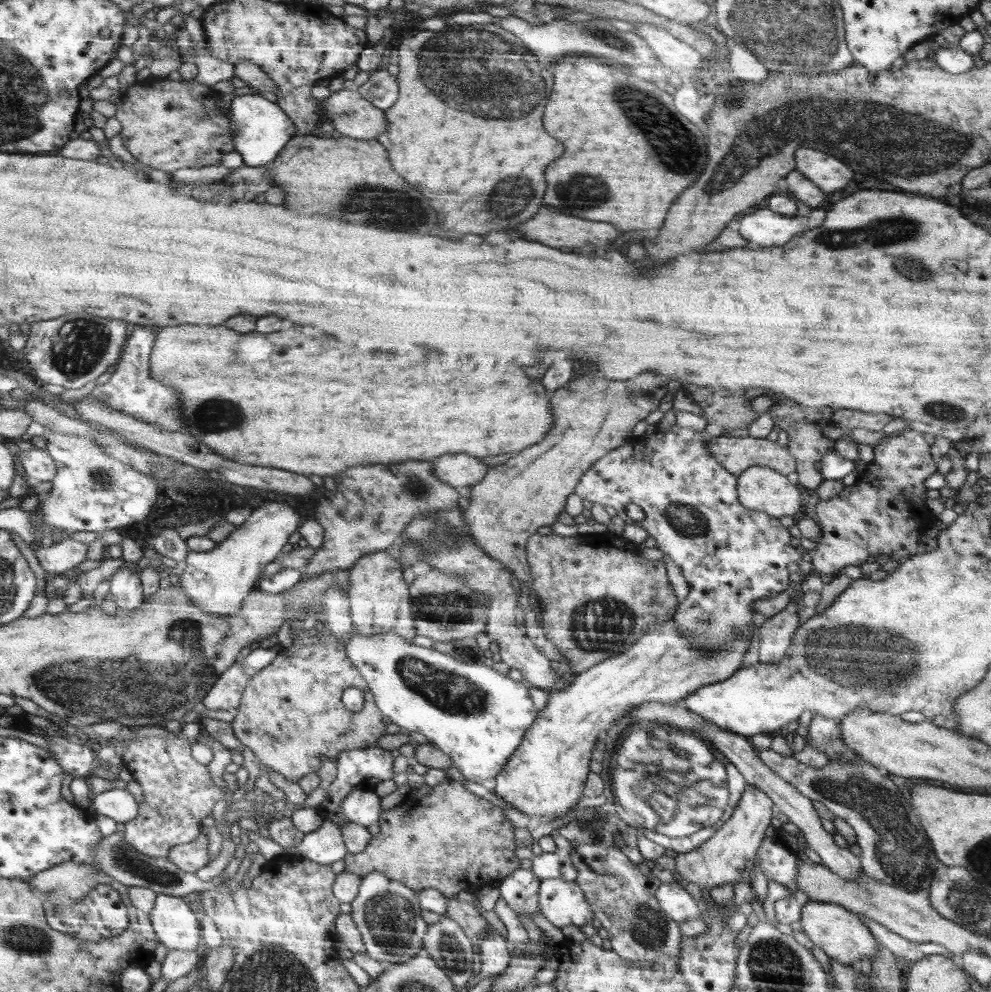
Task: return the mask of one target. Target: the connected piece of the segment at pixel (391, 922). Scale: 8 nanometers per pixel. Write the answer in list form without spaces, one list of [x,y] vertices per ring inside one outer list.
[[[372,872],[361,878],[349,915],[360,931],[365,953],[371,959],[384,964],[404,963],[419,955],[422,950],[422,936],[429,930],[415,890],[384,876],[382,872]]]

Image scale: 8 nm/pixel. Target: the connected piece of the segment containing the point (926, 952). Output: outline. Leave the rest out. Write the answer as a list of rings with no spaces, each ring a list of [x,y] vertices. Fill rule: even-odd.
[[[866,916],[860,917],[870,926],[871,932],[875,935],[875,939],[879,941],[884,948],[893,952],[896,957],[901,956],[904,959],[916,963],[918,960],[922,960],[922,958],[927,958],[927,956],[940,954],[946,955],[947,958],[959,962],[957,957],[950,952],[950,950],[947,950],[940,944],[934,942],[915,943],[911,940],[906,940],[906,938],[902,938],[902,936],[889,931],[884,925],[870,918],[866,918]]]

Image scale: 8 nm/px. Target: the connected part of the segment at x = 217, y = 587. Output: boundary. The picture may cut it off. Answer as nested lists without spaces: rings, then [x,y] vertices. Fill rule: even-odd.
[[[266,502],[251,512],[249,518],[237,526],[230,538],[219,543],[212,551],[190,551],[187,556],[187,568],[182,576],[181,589],[188,592],[192,600],[212,612],[214,616],[236,615],[254,586],[264,567],[278,558],[288,536],[298,528],[300,516],[286,504]]]

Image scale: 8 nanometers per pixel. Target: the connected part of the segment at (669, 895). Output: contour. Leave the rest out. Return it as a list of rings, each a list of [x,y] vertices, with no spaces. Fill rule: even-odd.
[[[662,883],[657,888],[655,897],[660,908],[674,922],[686,922],[692,918],[701,918],[698,902],[682,886],[674,883]]]

